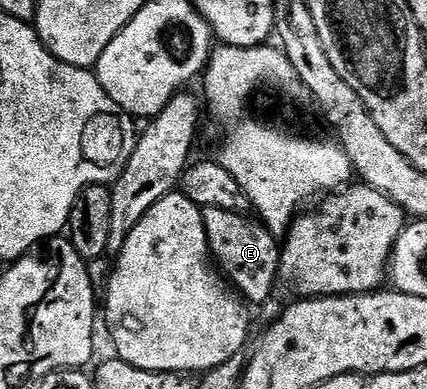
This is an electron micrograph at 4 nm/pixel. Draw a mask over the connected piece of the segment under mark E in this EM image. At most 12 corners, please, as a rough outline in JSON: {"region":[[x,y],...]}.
{"region":[[203,210],[213,262],[247,304],[271,298],[280,243],[241,211]]}

